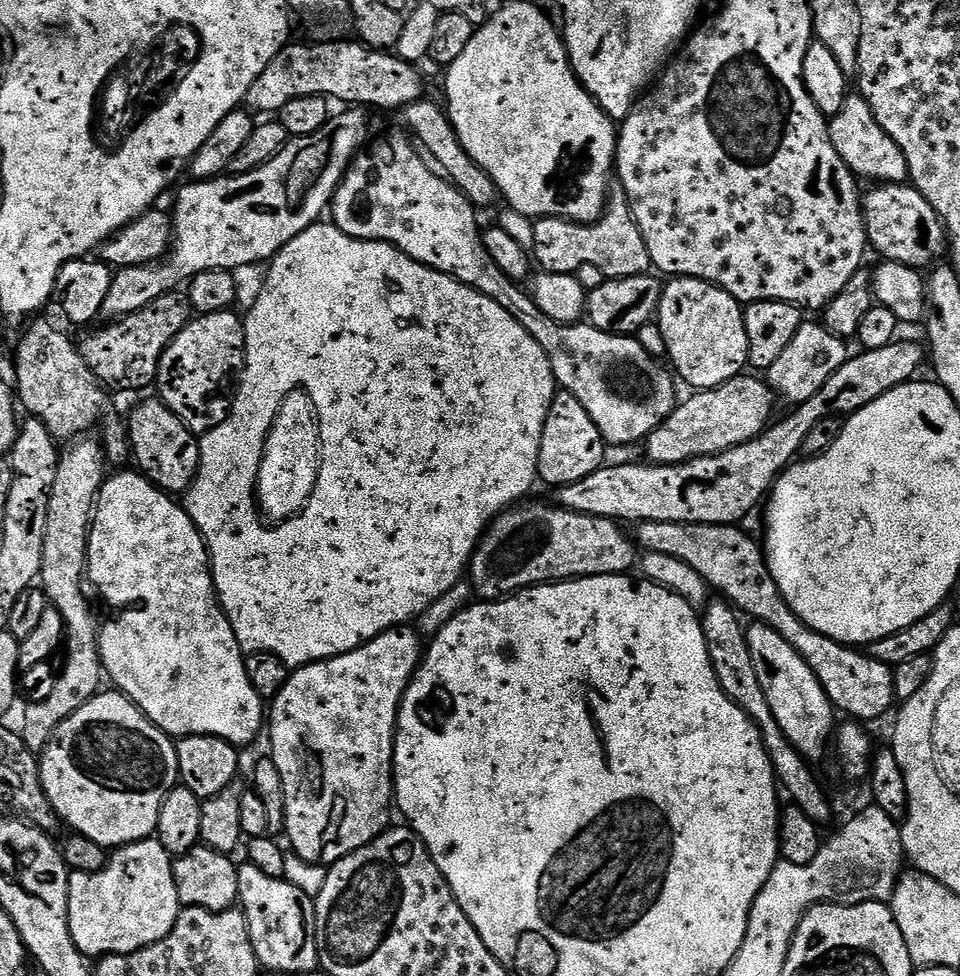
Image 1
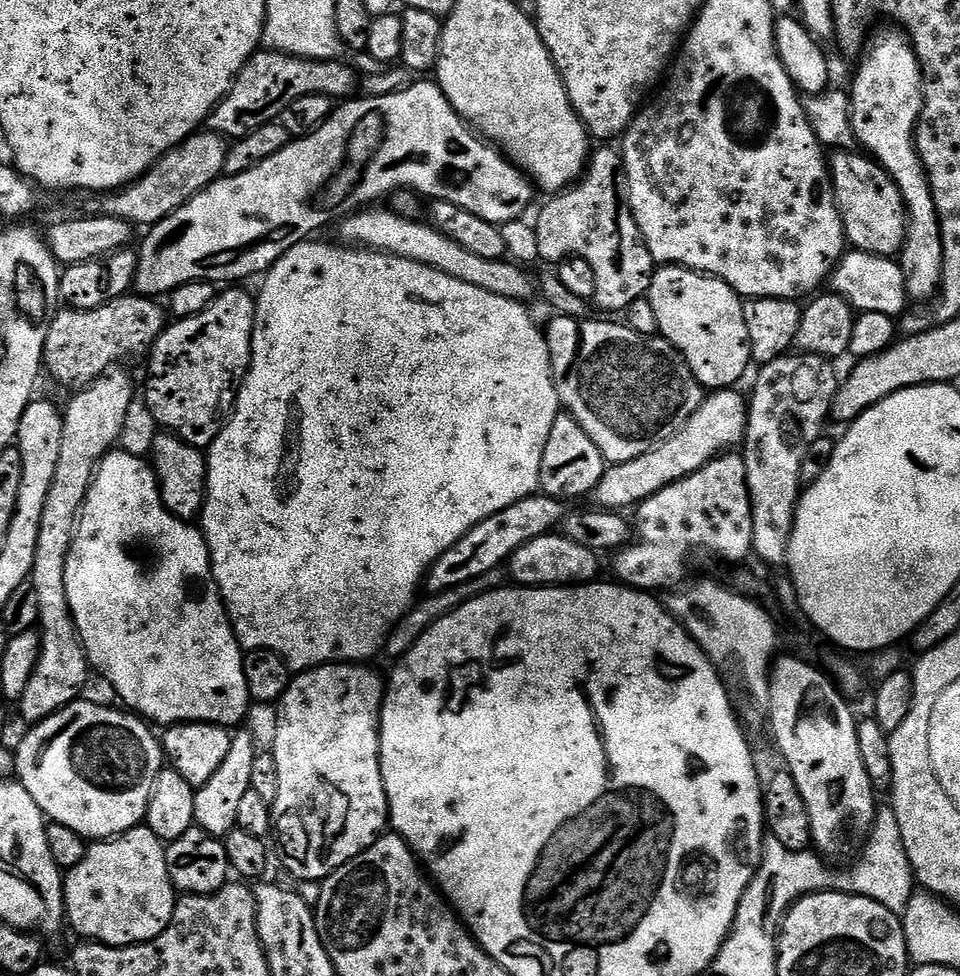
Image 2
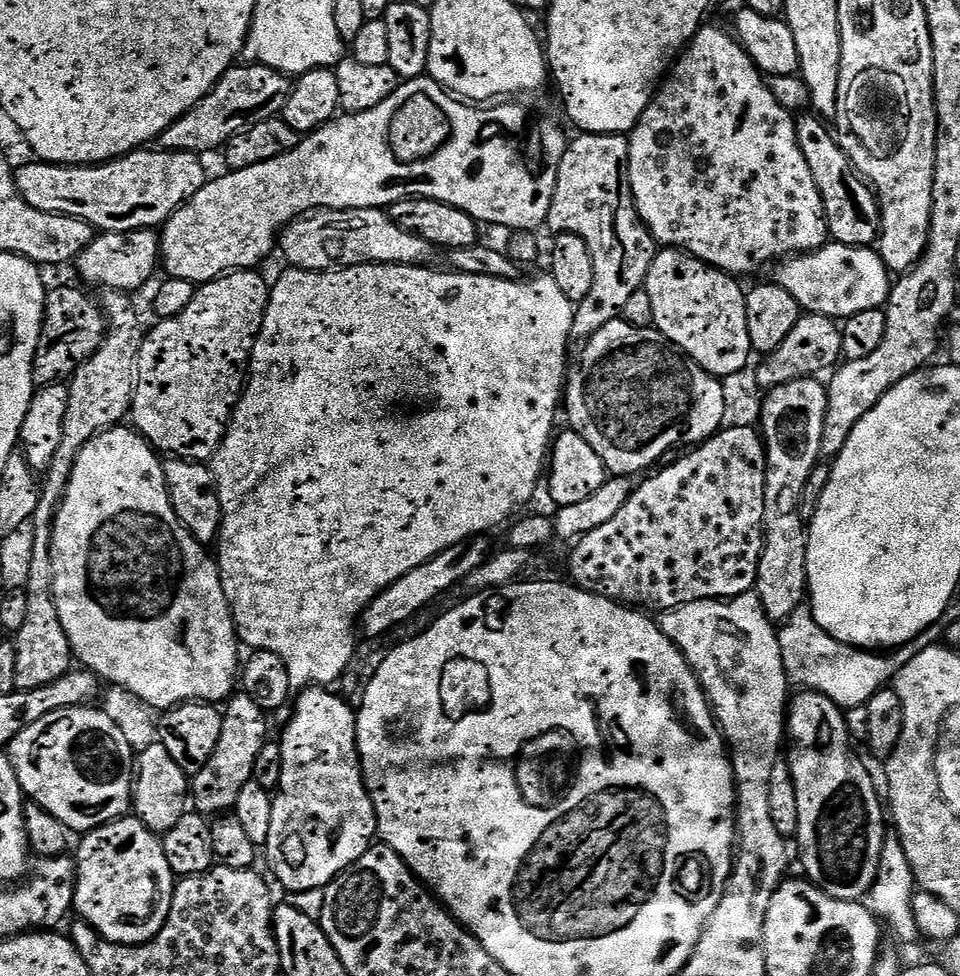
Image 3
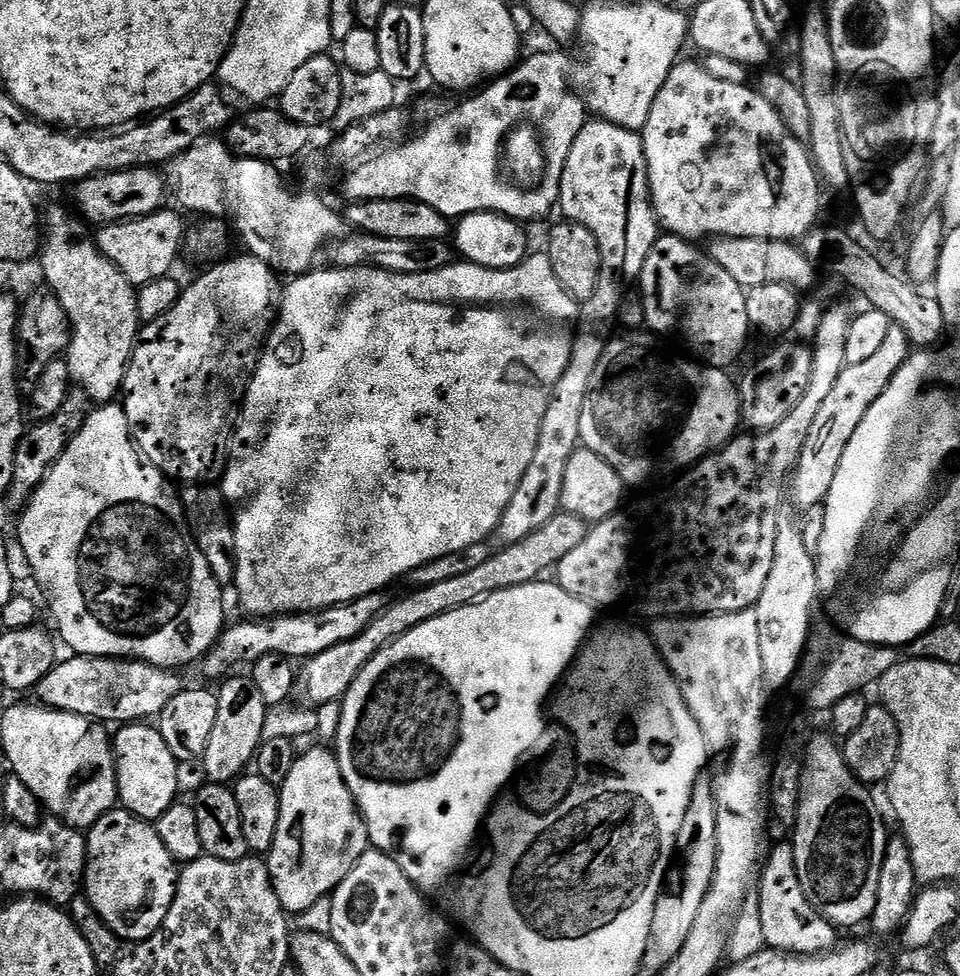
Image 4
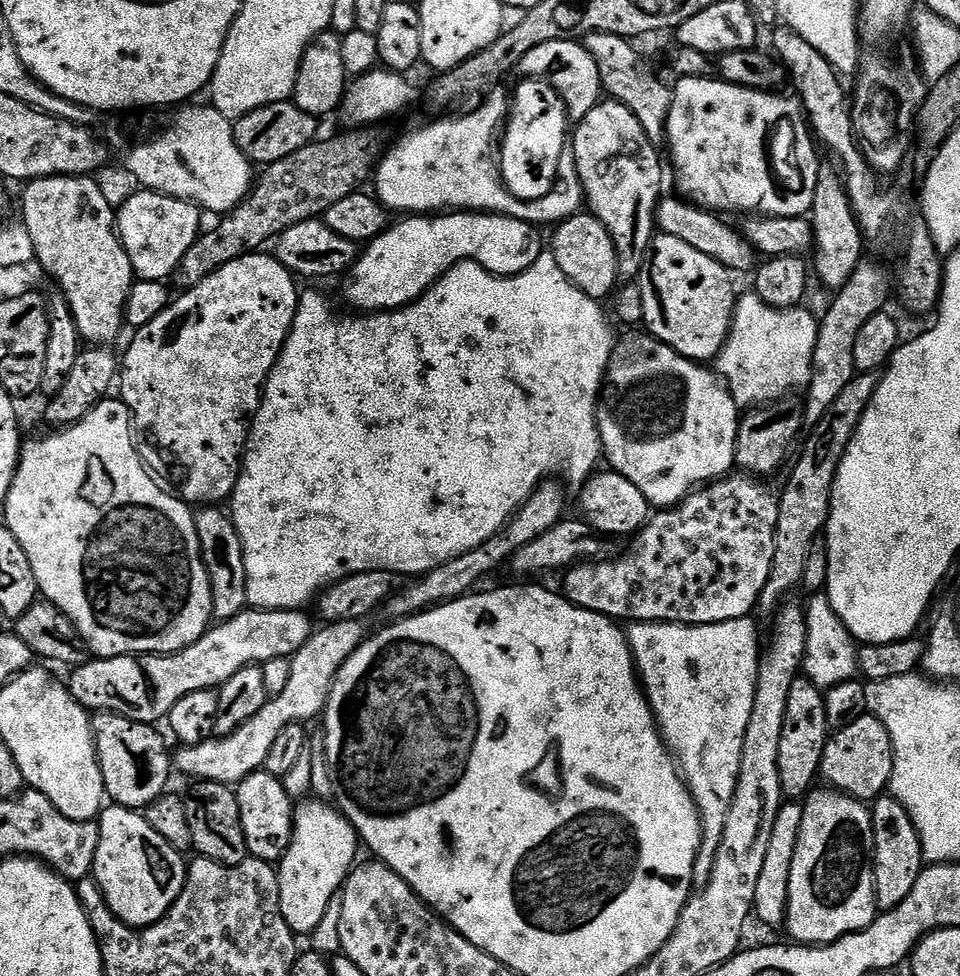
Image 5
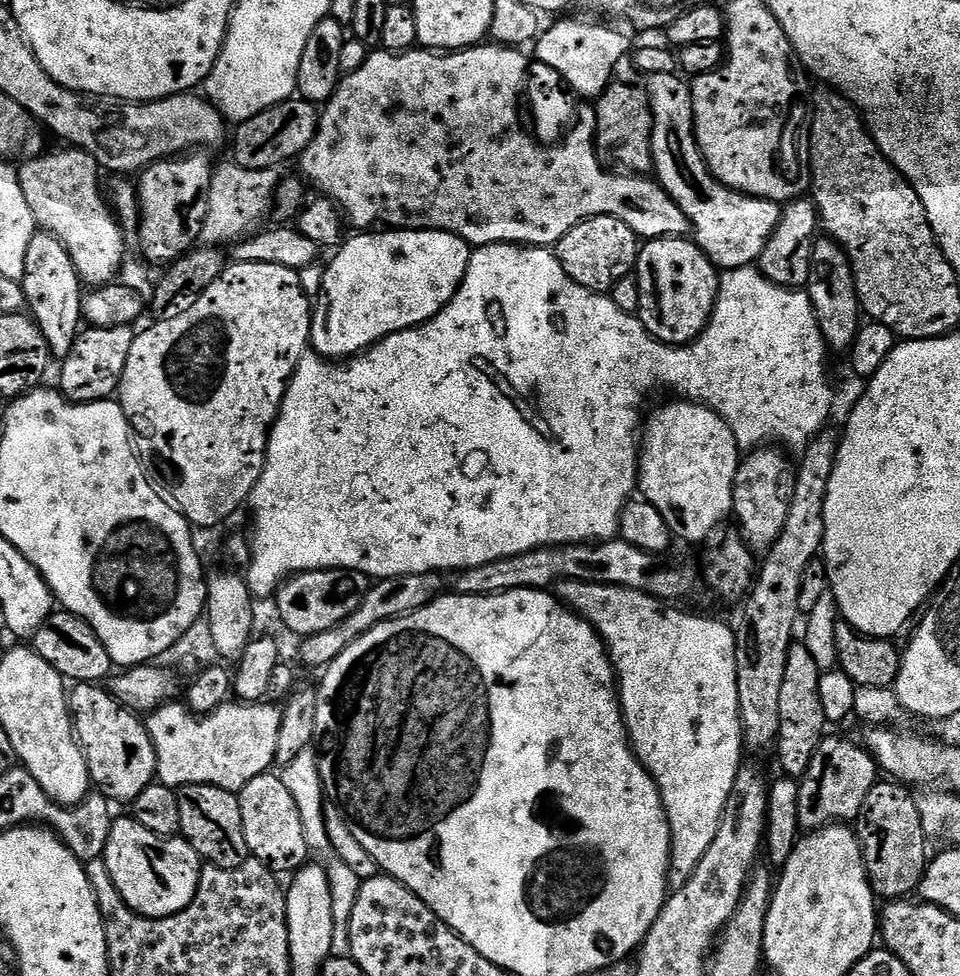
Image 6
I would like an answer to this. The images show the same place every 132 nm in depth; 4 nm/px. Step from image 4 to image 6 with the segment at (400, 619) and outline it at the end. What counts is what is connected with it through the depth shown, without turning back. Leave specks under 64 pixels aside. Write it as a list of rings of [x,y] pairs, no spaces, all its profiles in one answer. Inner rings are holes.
[[[169,702],[147,713],[150,742],[154,742],[156,775],[168,788],[209,784],[239,793],[258,774],[276,764],[282,711],[272,702],[229,702],[205,716],[197,716],[183,703]]]

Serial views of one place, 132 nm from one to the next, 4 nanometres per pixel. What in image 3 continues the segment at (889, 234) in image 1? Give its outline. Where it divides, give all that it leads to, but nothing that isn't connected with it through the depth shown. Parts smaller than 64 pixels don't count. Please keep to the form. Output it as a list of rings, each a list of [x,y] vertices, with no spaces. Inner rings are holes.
[[[801,115],[796,120],[796,137],[822,198],[829,237],[835,243],[851,248],[875,245],[880,235],[880,201],[876,199],[871,184],[861,176],[860,171],[852,164],[852,159],[840,147],[829,125],[827,128],[824,125],[827,123],[819,115],[811,115]]]

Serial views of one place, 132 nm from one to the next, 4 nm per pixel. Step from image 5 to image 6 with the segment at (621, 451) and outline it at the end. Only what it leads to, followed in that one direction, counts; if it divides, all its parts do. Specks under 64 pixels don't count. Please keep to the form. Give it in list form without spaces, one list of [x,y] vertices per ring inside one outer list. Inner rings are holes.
[[[672,398],[652,417],[647,417],[642,428],[642,451],[638,461],[638,488],[643,499],[662,514],[666,526],[677,541],[700,544],[712,536],[712,531],[727,516],[733,515],[732,495],[734,478],[742,459],[742,449],[728,423],[707,404],[698,404],[683,398]]]

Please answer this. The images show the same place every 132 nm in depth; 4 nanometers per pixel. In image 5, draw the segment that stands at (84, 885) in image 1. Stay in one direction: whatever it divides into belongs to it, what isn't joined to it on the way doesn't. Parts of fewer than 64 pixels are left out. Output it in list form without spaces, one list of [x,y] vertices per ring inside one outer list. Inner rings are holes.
[[[108,806],[101,811],[98,823],[98,854],[94,854],[94,866],[90,875],[98,882],[110,910],[123,924],[132,928],[148,928],[151,924],[157,924],[182,894],[184,880],[188,877],[185,857],[178,850],[174,850],[174,846],[170,846],[170,842],[166,842],[166,838],[162,838],[162,834],[158,834],[154,826],[150,826],[147,815],[139,811]]]

